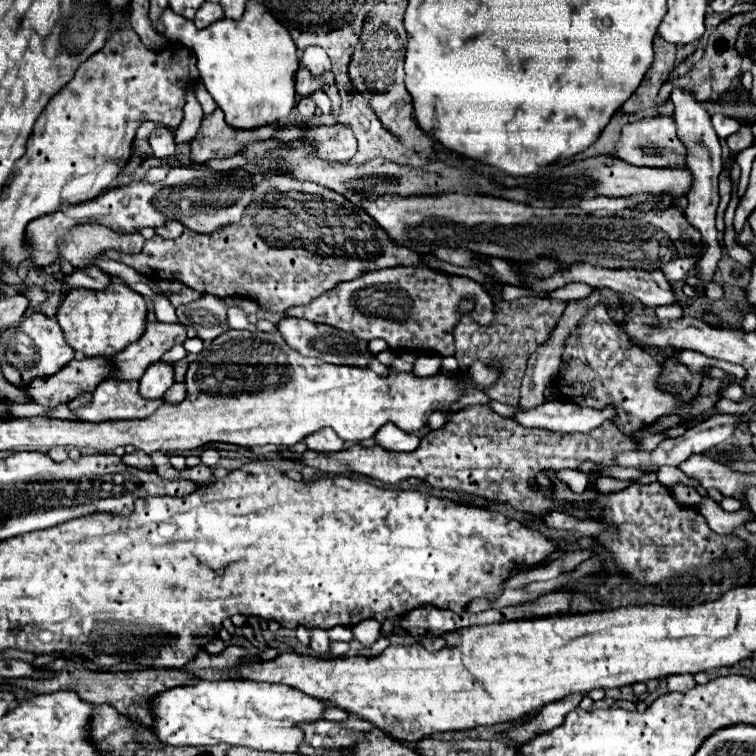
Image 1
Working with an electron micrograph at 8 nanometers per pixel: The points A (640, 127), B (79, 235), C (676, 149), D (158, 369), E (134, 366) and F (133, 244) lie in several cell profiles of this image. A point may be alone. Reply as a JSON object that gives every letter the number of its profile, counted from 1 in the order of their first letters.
{"A":1,"B":2,"C":1,"D":3,"E":4,"F":2}

